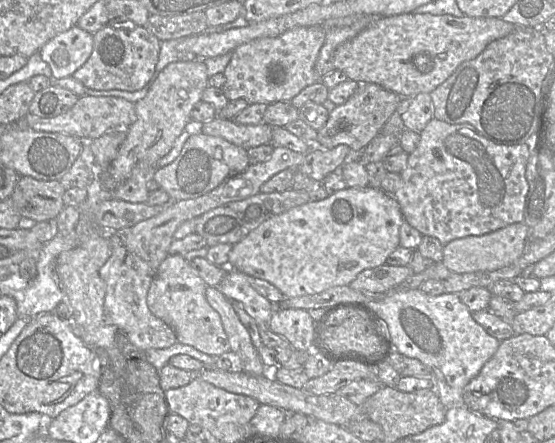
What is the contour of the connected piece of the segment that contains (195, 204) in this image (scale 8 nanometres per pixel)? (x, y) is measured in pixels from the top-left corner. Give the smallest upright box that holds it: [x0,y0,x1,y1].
[103,147,304,351]

